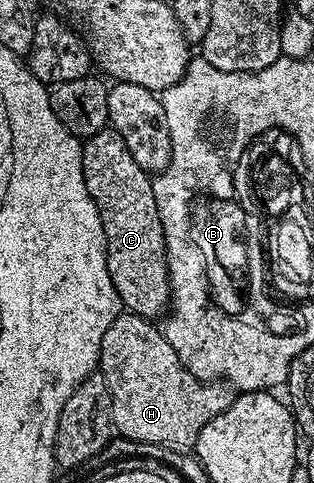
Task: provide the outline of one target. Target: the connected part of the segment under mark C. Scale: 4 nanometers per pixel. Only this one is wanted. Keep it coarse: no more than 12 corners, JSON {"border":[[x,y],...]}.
{"border":[[109,127],[82,170],[122,309],[172,294],[151,174]]}

